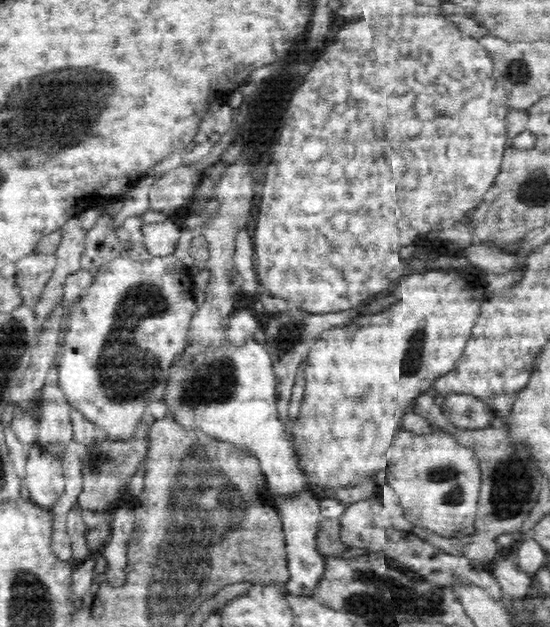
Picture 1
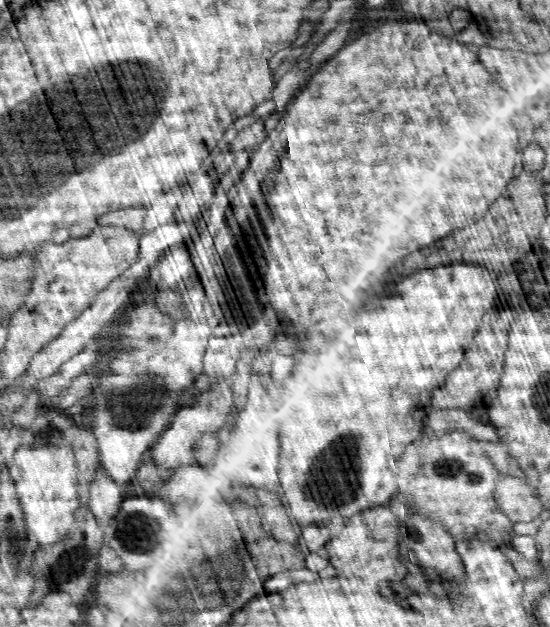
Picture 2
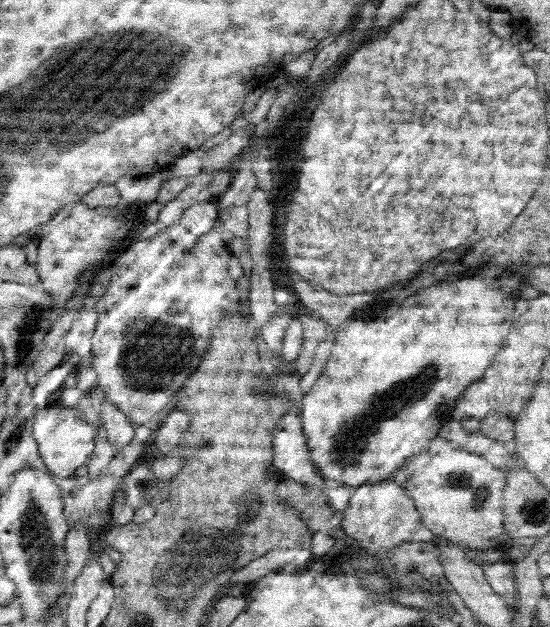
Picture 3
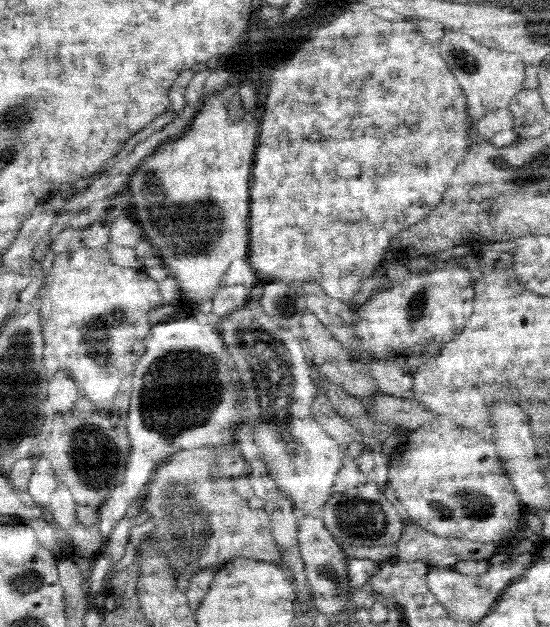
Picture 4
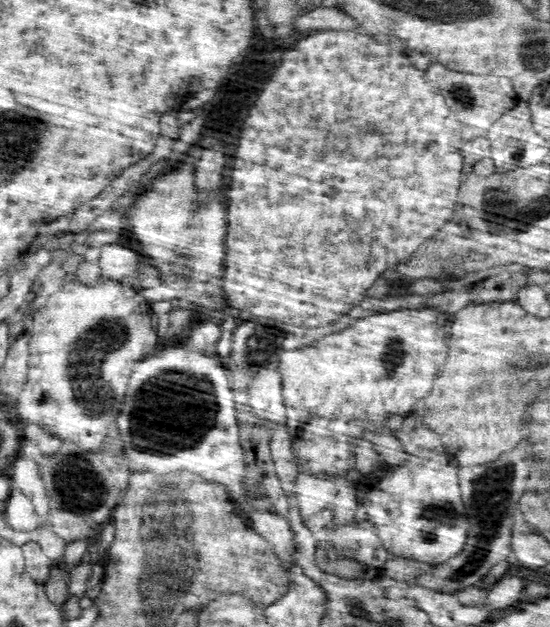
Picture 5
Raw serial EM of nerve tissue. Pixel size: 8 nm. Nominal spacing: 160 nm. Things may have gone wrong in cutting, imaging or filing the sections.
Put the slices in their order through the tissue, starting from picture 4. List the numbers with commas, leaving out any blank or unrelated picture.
4, 5, 1, 3, 2

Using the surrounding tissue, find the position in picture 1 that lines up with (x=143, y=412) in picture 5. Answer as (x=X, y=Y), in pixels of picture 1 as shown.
(x=171, y=379)

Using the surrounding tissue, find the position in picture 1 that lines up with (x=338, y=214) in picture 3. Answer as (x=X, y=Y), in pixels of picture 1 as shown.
(x=307, y=238)

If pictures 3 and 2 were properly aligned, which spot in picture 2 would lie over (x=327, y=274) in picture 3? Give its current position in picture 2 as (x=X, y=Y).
(x=299, y=304)

